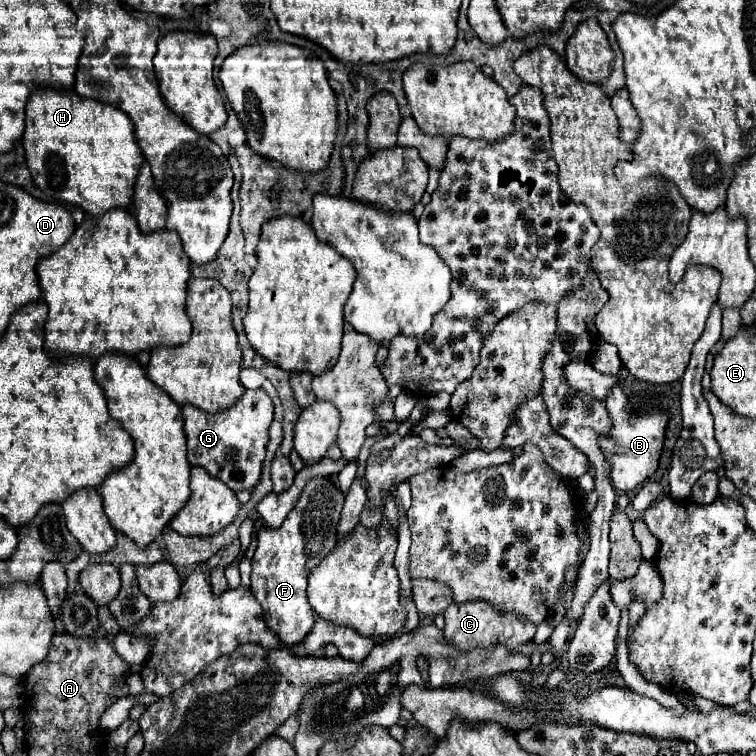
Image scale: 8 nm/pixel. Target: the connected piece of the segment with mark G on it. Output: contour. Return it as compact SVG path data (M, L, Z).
M248 389L232 407L218 413L204 413L194 405L184 405L182 417L190 465L204 467L208 473L212 473L212 477L224 481L232 491L252 489L262 473L272 415L274 405L264 389Z

